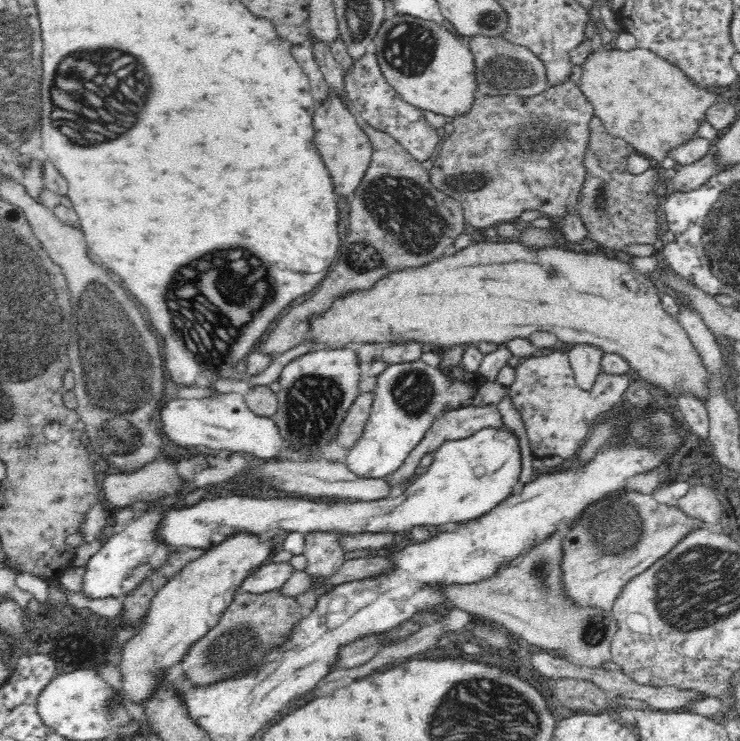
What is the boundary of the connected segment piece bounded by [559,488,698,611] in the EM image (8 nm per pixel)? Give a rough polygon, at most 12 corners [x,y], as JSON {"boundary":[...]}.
{"boundary":[[653,494],[596,498],[562,540],[560,593],[610,611],[698,524]]}

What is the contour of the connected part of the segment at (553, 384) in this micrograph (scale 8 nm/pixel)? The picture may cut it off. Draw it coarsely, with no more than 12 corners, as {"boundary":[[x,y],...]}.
{"boundary":[[564,350],[515,366],[510,404],[531,453],[576,450],[629,386],[575,381]]}

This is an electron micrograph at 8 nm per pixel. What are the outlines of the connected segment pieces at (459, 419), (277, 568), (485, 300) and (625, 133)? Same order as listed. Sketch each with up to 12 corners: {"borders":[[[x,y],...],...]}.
{"borders":[[[470,404],[434,419],[424,438],[388,482],[397,486],[420,473],[421,458],[445,439],[504,428],[496,404]],[[288,562],[248,572],[237,591],[280,589],[294,572]],[[503,239],[308,316],[309,350],[548,331],[706,405],[712,372],[620,260]],[[602,47],[580,93],[659,163],[719,100],[657,54]]]}

